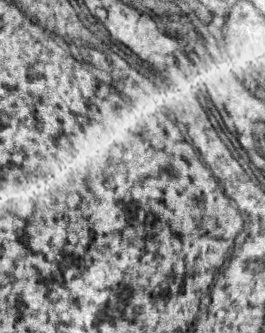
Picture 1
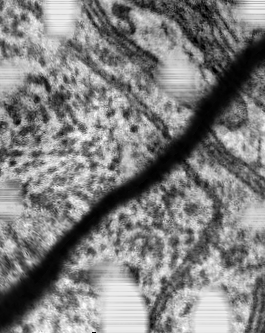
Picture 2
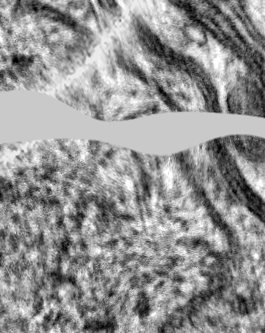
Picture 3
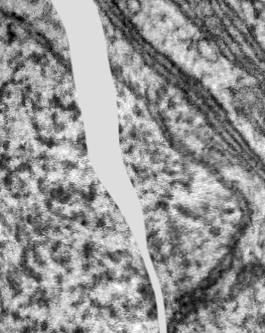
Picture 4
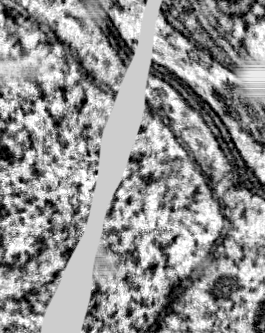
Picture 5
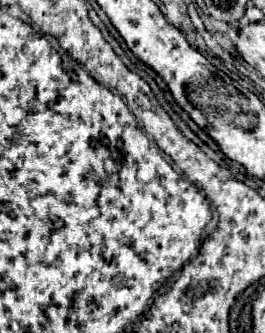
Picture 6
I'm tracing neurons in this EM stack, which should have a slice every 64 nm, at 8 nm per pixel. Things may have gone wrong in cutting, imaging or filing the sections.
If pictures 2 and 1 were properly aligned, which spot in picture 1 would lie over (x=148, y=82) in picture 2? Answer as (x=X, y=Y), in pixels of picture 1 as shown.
(x=121, y=70)

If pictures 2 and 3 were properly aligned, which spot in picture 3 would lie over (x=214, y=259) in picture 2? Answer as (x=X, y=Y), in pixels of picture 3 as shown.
(x=232, y=306)

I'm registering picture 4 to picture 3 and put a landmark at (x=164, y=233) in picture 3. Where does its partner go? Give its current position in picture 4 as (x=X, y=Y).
(x=162, y=196)

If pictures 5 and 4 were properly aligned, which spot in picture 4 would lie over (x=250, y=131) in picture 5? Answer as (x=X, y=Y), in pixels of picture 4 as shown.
(x=246, y=116)

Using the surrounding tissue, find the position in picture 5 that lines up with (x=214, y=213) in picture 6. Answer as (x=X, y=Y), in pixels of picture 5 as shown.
(x=221, y=217)

